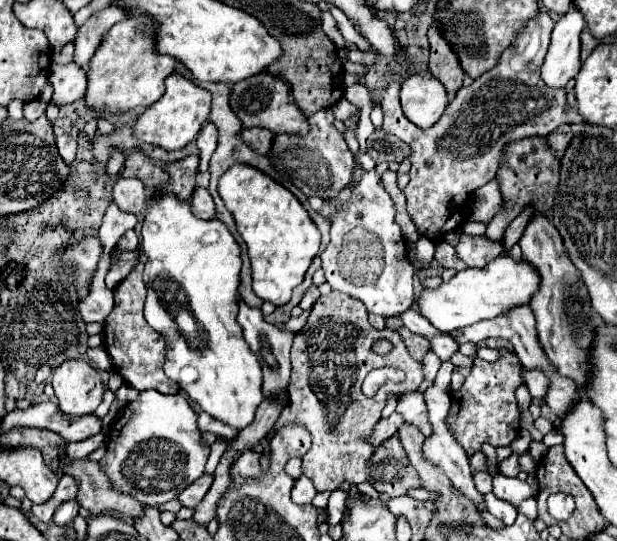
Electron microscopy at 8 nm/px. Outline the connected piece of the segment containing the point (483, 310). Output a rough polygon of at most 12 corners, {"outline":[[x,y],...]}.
{"outline":[[495,258],[437,288],[417,308],[453,332],[529,304],[539,278],[527,262]]}

